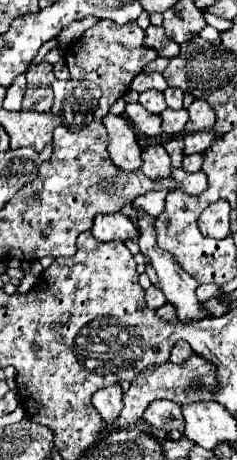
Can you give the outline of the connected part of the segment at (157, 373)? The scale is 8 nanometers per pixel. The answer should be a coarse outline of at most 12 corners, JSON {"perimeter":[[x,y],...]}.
{"perimeter":[[200,354],[148,366],[106,432],[136,424],[148,404],[214,400],[216,366]]}

